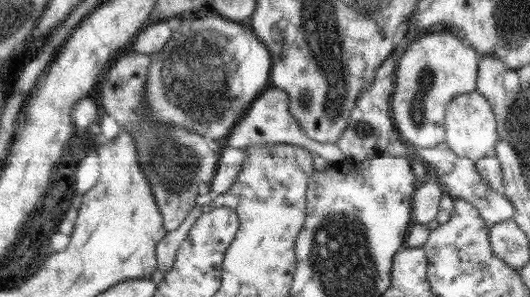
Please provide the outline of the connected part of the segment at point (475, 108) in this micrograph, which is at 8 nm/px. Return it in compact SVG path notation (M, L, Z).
M475 89L457 95L449 101L445 111L445 142L459 157L479 161L495 154L499 134L491 104Z

